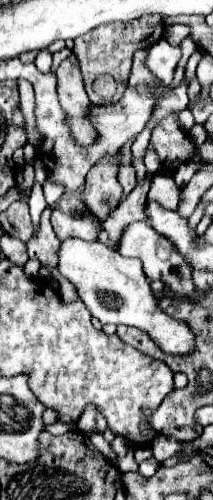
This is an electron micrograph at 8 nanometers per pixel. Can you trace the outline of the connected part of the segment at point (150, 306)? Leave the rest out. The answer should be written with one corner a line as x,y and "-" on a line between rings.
78,238
62,242
58,256
58,270
76,286
82,302
102,324
134,326
146,332
150,340
154,340
154,344
170,356
188,356
190,352
194,352
196,342
192,328
184,320
172,318
158,308
158,300
150,290
150,284
138,260
120,256
100,240
86,242

